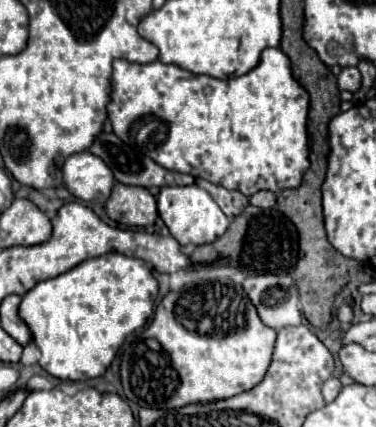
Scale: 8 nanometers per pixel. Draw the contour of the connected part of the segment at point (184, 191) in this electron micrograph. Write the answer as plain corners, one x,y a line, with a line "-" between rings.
197,185
161,187
161,193
157,195
157,211
159,211
159,217
163,219
163,223
167,225
169,233
179,241
179,245
211,243
211,241
219,239
229,227
229,219
219,209
219,205
213,201
213,197

